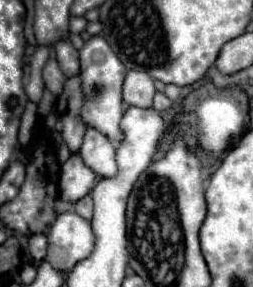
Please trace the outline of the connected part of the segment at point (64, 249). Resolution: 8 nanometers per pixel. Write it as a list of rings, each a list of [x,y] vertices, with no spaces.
[[[62,213],[56,217],[56,221],[48,229],[46,261],[58,271],[72,271],[74,263],[80,263],[82,259],[86,259],[92,247],[94,247],[94,233],[90,231],[90,223],[76,213]]]

